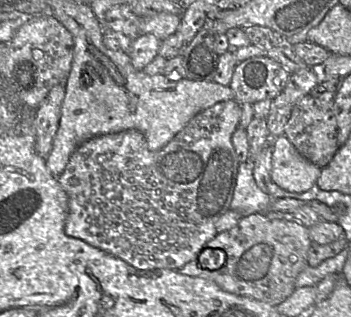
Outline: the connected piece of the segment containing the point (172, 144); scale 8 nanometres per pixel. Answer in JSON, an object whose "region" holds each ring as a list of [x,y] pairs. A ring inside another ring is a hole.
{"region":[[[235,99],[217,103],[193,117],[167,145],[156,151],[149,149],[144,134],[137,130],[101,135],[84,142],[72,153],[62,174],[57,176],[58,183],[68,197],[68,216],[64,227],[66,235],[84,240],[88,244],[104,250],[141,270],[179,270],[182,268],[195,259],[206,244],[218,234],[216,222],[230,209],[240,164],[231,139],[233,133],[239,127],[241,115],[242,106]]]}

